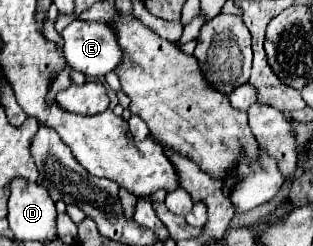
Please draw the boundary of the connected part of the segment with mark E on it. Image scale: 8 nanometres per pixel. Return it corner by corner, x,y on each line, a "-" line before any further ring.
75,20
63,28
61,38
65,42
63,52
67,58
67,64
73,70
79,70
89,78
103,78
107,72
115,70
115,66
121,62
121,50
119,50
115,32
105,22
101,22
101,24
99,22
87,22
85,26
77,26
77,20

